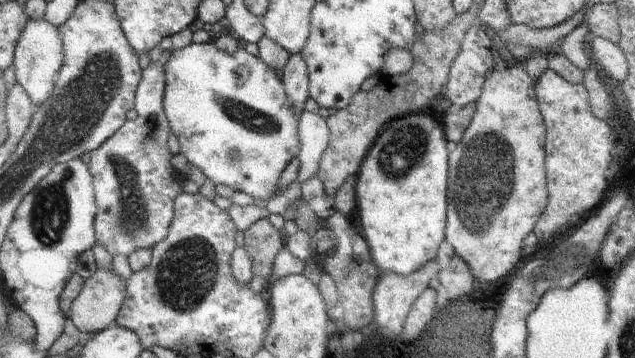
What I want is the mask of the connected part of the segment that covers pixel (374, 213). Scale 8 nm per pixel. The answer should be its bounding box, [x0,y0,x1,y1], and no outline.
[355,111,448,276]

